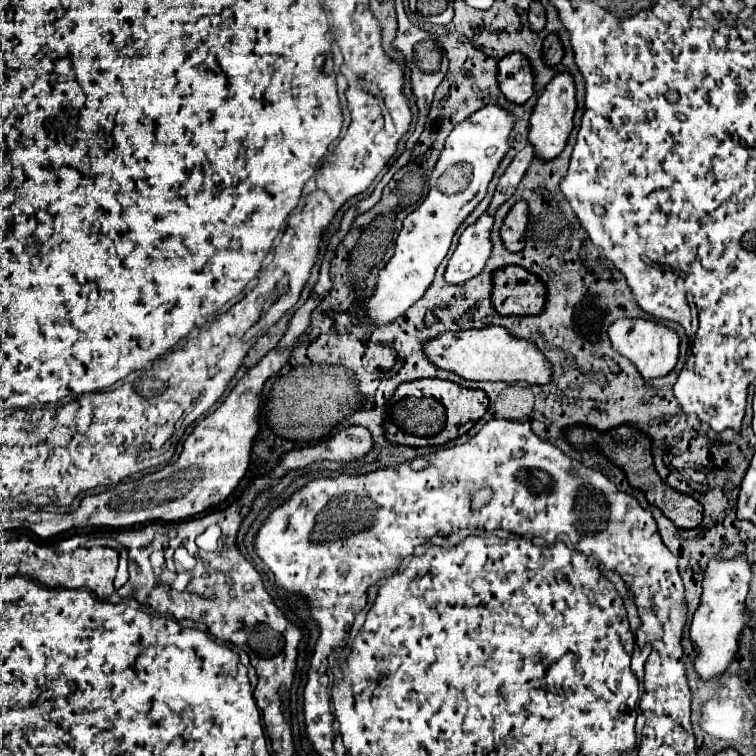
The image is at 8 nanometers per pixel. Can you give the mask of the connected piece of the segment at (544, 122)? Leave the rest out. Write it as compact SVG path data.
M563 71L545 87L545 91L537 99L537 105L533 107L531 117L529 117L529 143L541 161L551 161L563 151L567 137L573 129L575 109L577 109L577 101L575 101L573 77L567 71Z

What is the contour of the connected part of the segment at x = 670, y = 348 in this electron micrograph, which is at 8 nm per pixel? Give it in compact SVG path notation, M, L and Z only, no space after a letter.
M617 319L609 327L609 339L613 343L613 349L619 355L627 357L637 367L637 371L641 373L641 377L645 381L665 377L677 363L677 355L679 355L677 333L669 327L657 325L653 321L647 321L647 319Z

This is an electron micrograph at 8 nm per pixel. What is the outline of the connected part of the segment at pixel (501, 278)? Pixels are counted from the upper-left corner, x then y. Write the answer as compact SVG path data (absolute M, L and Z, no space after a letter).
M521 267L493 271L491 303L499 315L535 315L541 313L545 285Z

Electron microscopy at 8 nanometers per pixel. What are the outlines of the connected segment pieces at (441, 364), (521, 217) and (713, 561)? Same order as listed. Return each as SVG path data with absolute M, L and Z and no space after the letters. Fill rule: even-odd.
M503 327L445 331L423 343L423 355L439 369L457 373L467 381L527 381L531 385L543 385L551 379L551 365L537 353L535 345L511 337Z
M517 201L503 219L501 225L501 239L507 251L521 251L525 243L525 229L527 229L527 203Z
M739 553L731 559L713 555L709 559L707 569L703 571L703 595L701 595L699 609L695 611L691 627L689 627L689 639L695 651L693 667L703 681L719 679L727 671L731 661L737 657L739 637L745 623L749 621L745 599L749 593L751 577L753 573L745 553Z

